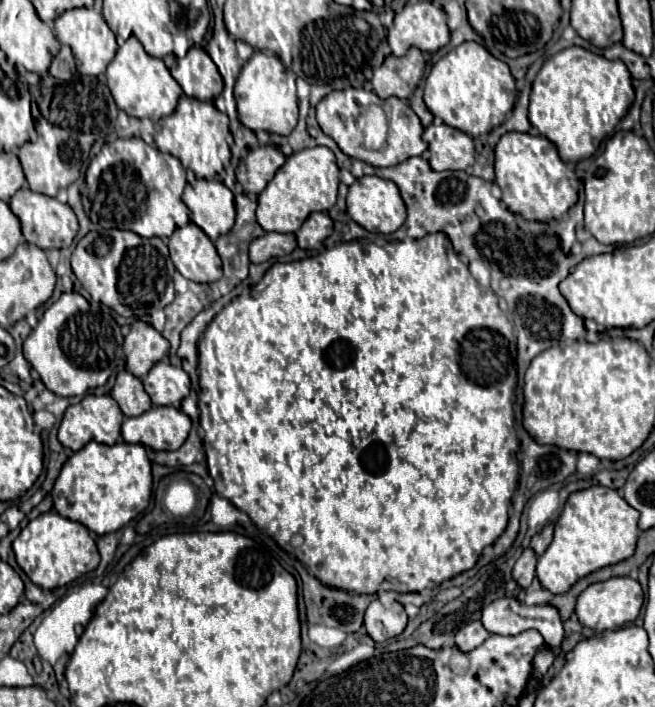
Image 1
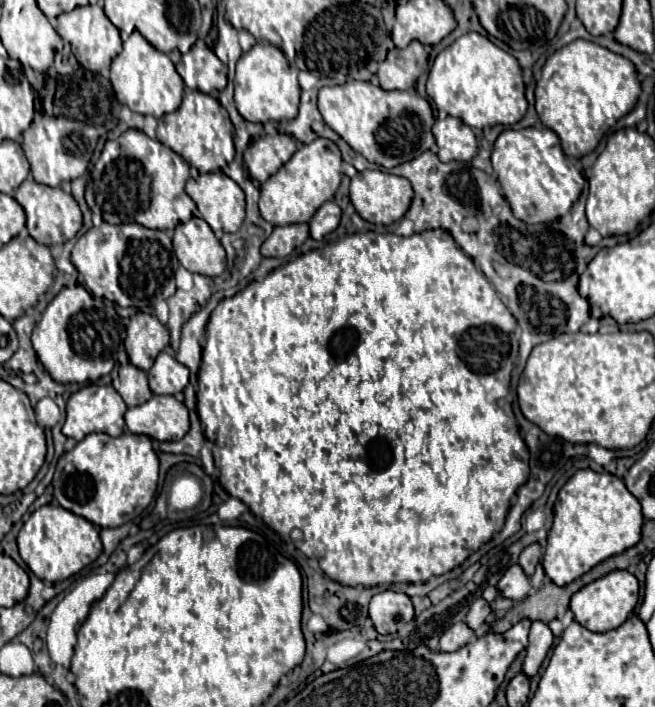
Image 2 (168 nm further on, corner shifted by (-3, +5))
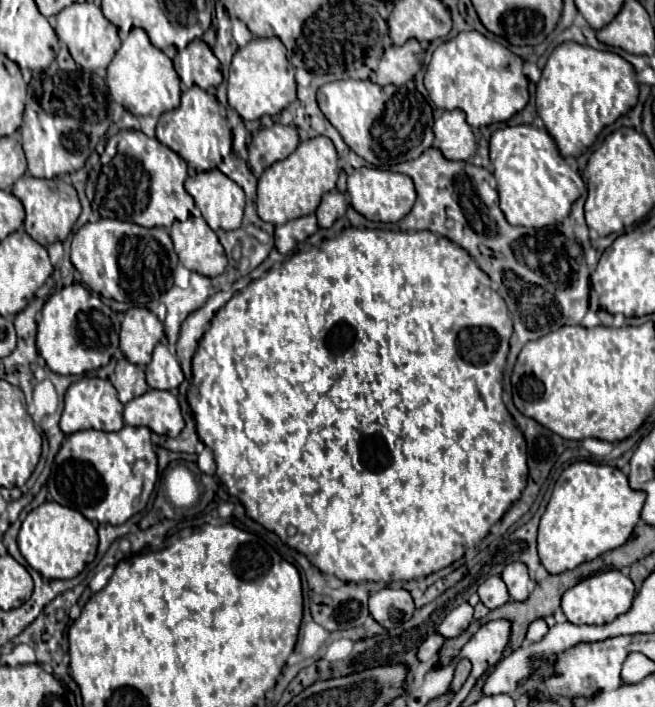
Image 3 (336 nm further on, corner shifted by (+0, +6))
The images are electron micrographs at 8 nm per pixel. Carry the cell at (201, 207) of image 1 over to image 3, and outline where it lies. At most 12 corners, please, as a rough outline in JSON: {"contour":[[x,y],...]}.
{"contour":[[219,169],[185,181],[207,225],[239,229],[243,189]]}

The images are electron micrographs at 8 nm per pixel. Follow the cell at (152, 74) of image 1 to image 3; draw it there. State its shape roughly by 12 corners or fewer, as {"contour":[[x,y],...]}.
{"contour":[[143,29],[107,67],[111,97],[135,117],[179,105],[171,59]]}

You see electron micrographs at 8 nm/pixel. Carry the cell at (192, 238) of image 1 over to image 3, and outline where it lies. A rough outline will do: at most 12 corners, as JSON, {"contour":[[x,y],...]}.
{"contour":[[203,217],[171,225],[179,261],[205,277],[227,257]]}

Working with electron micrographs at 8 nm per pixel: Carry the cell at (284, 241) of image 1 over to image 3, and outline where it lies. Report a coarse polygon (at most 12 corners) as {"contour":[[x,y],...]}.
{"contour":[[315,213],[275,227],[275,247],[289,253],[311,237]]}

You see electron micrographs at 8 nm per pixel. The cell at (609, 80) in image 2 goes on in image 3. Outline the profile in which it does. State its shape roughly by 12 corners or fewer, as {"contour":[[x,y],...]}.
{"contour":[[565,41],[537,83],[561,157],[635,107],[631,63]]}

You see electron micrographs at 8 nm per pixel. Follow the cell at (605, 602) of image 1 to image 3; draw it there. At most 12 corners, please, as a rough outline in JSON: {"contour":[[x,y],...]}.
{"contour":[[603,571],[567,589],[575,625],[605,625],[631,609],[635,587]]}

